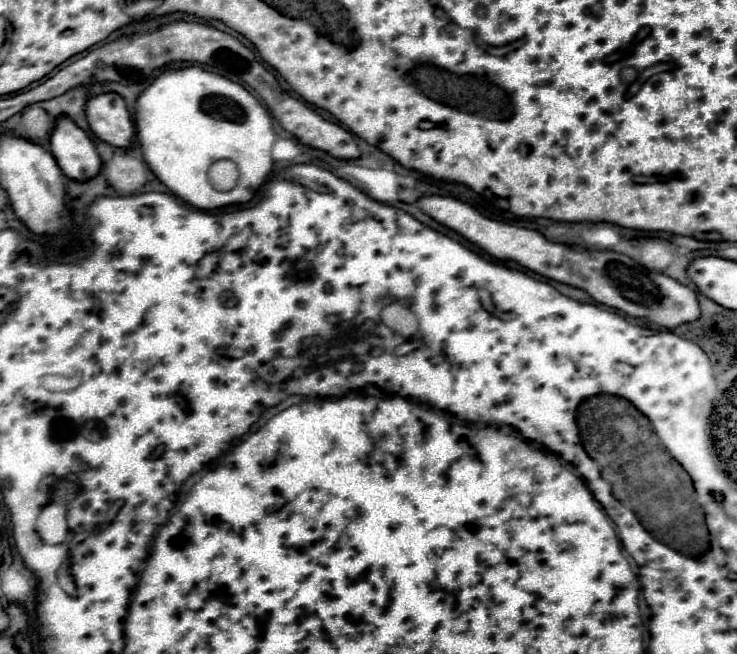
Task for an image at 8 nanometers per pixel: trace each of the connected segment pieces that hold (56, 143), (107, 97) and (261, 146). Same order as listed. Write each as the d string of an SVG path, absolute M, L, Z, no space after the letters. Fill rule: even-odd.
M67 116L55 122L55 128L49 136L49 150L67 178L83 182L99 172L101 158L93 140Z
M107 92L89 98L85 104L85 112L89 128L99 140L121 148L133 142L135 126L131 122L125 100L119 94Z
M185 66L185 68L169 68L163 70L137 98L135 104L135 126L137 126L137 140L143 150L143 158L155 176L183 202L199 208L199 210L215 210L229 204L249 202L255 190L265 182L271 172L273 156L271 148L275 142L275 130L269 112L261 106L261 102L245 90L241 84L215 74L207 72L201 66ZM229 158L239 168L239 180L233 190L219 192L211 186L207 178L207 170L213 162Z

